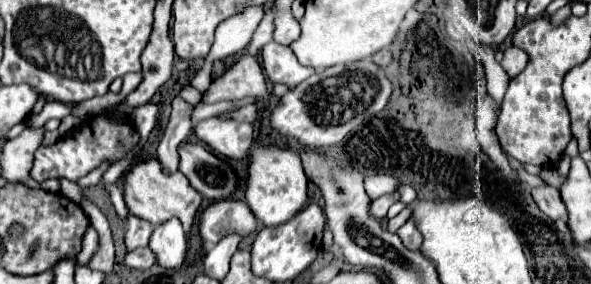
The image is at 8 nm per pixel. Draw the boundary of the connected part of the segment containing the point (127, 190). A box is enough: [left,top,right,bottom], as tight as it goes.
[124,158,202,238]

